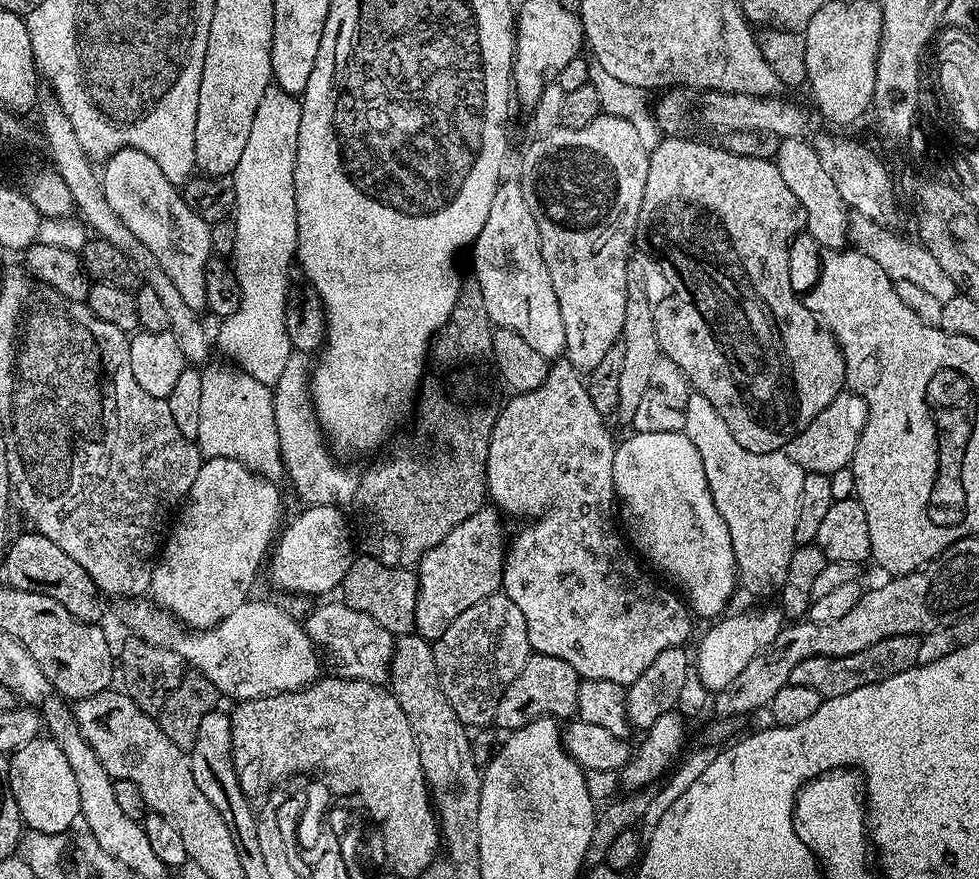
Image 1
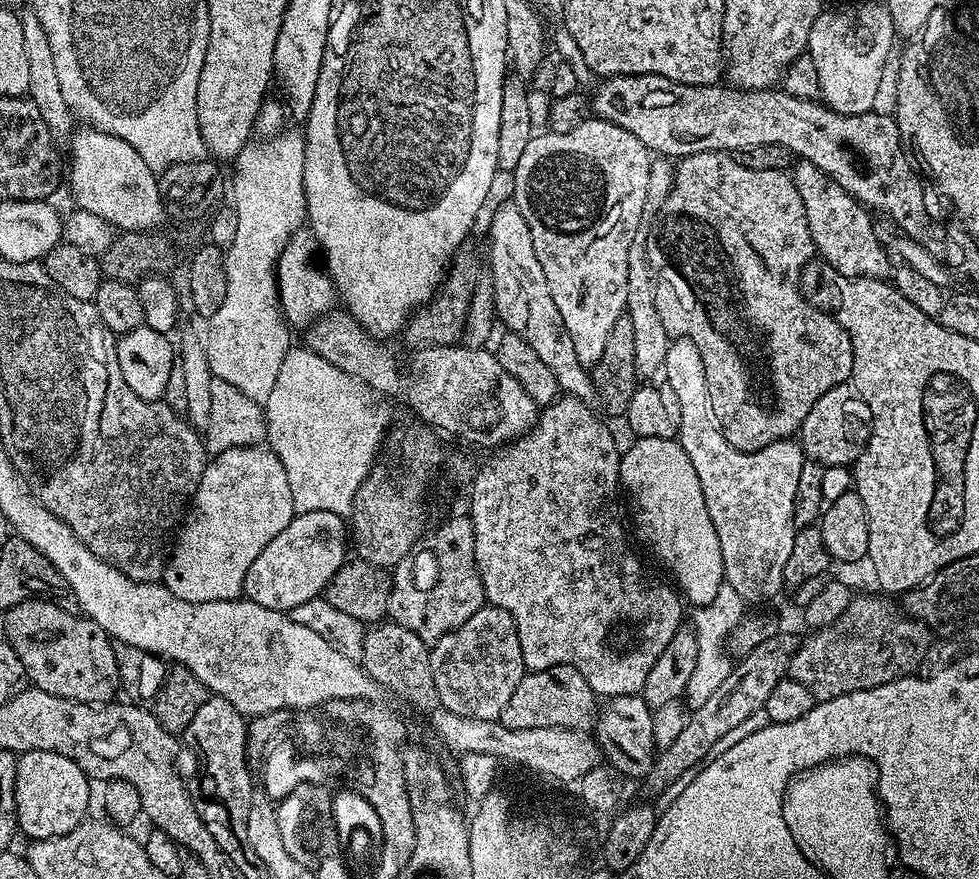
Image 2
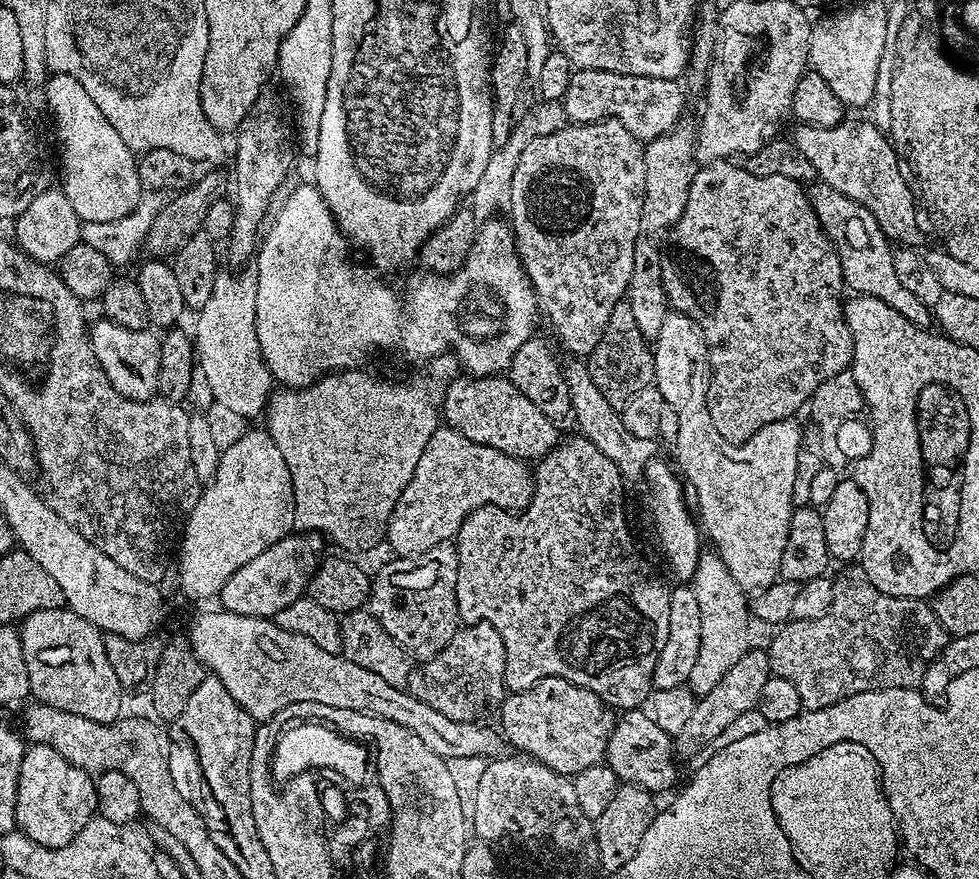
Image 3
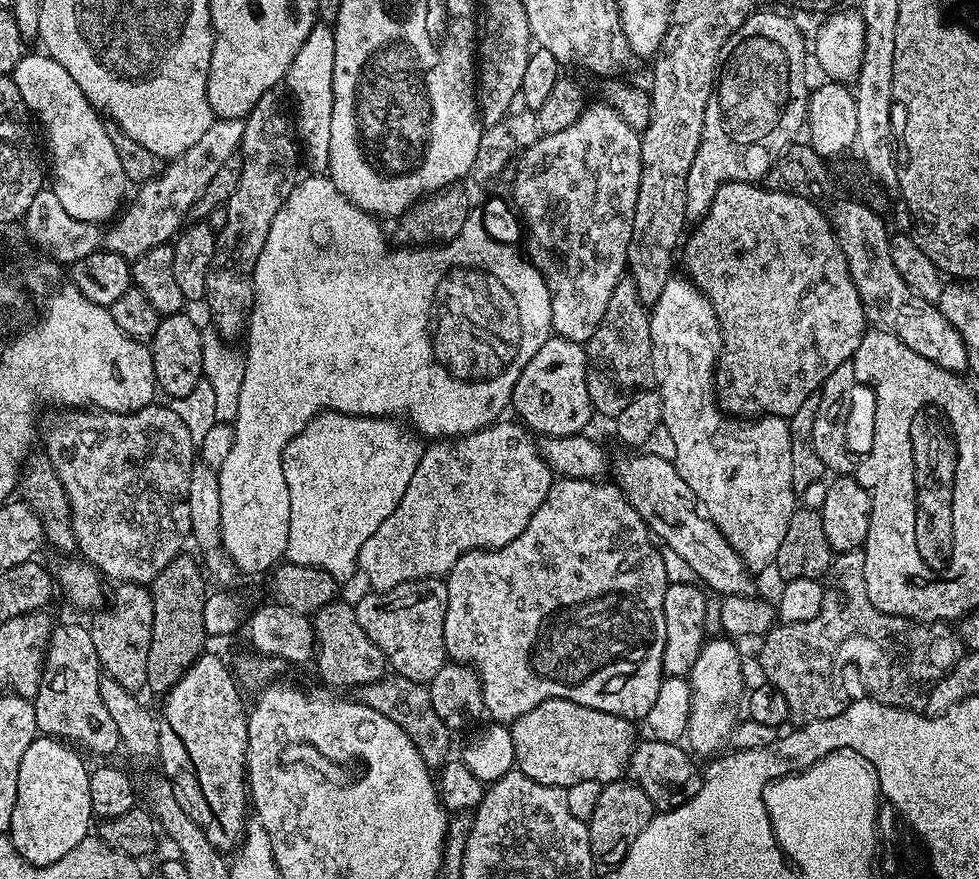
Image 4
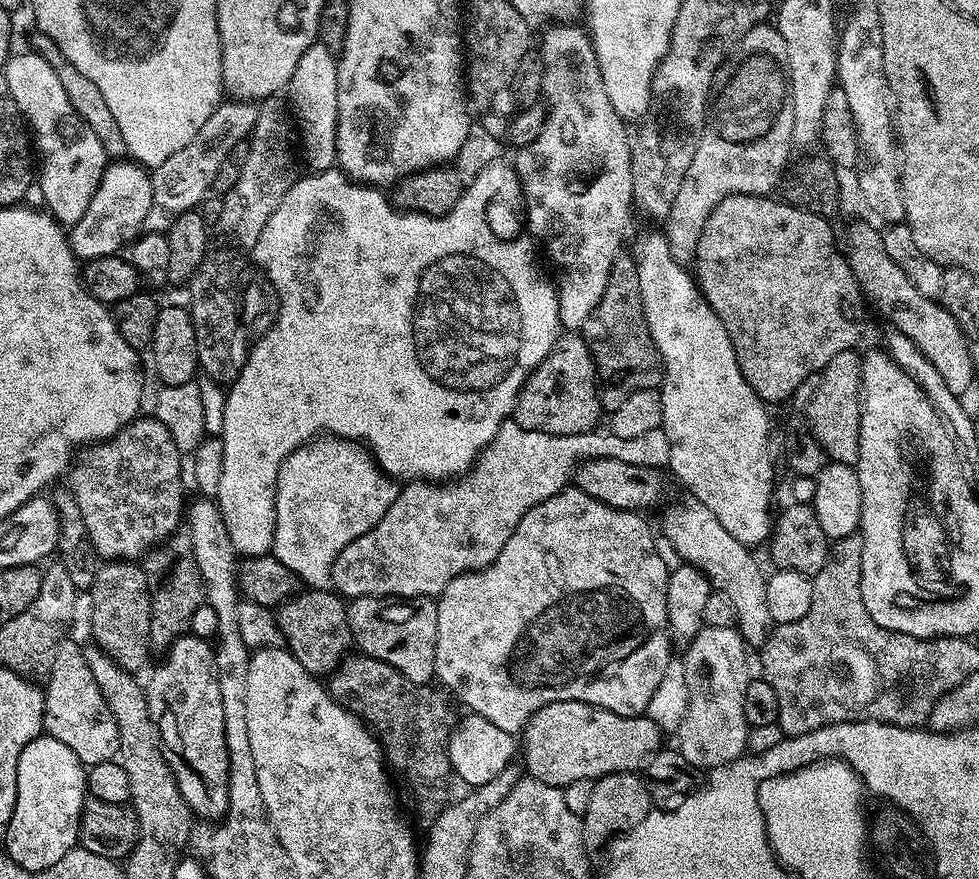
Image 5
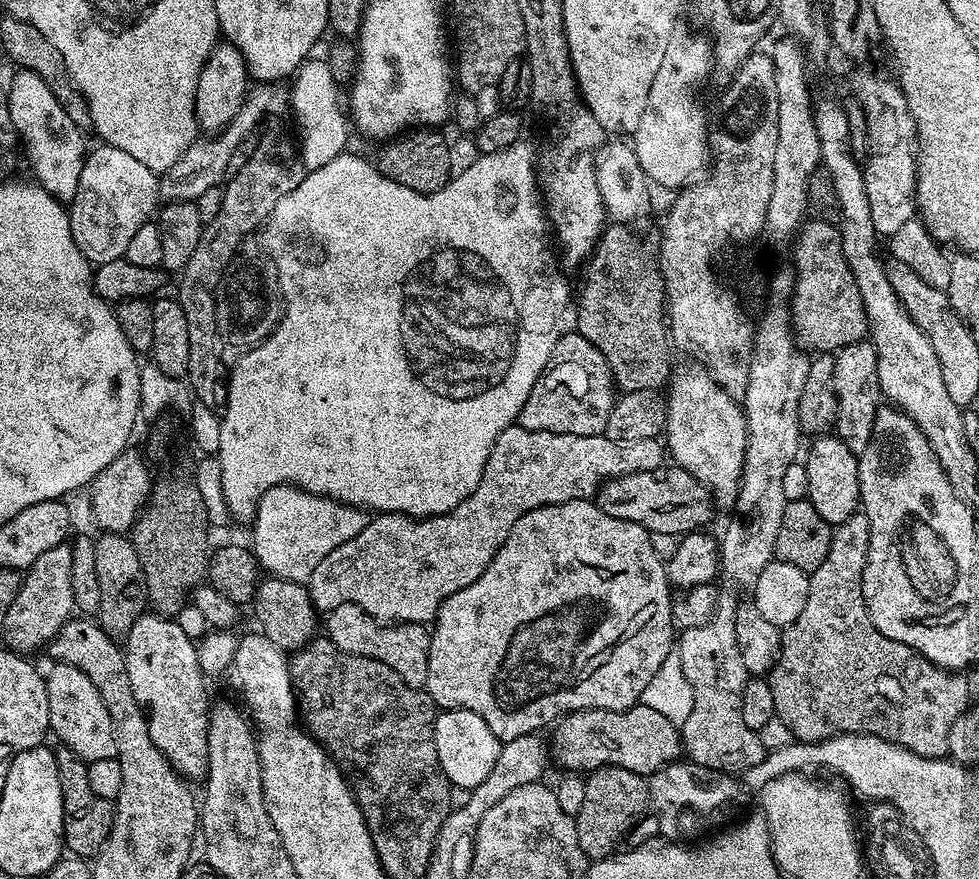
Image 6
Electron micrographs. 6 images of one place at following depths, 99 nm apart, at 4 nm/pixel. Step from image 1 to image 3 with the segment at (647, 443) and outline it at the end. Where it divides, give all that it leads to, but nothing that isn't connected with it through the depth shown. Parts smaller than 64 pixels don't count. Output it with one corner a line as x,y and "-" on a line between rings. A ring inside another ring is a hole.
654,458
644,468
642,480
643,483
648,483
648,504
652,507
652,524
656,527
660,548
664,551
673,574
680,579
677,581
688,582
693,579
702,553
702,546
700,546
702,532
693,513
692,516
688,513
688,504
684,501
683,494
680,493
681,477
671,467
669,468
660,461
660,458

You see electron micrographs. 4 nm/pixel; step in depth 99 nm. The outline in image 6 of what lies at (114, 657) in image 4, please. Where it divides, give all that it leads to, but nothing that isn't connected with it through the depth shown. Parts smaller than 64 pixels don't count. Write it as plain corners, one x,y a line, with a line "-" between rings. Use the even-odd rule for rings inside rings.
104,532
97,535
95,541
94,570
98,574
98,586
102,586
102,600
94,616
107,636
124,638
127,637
130,626
134,626
134,622
138,622
138,618
146,612
142,562
138,562
138,554
127,535

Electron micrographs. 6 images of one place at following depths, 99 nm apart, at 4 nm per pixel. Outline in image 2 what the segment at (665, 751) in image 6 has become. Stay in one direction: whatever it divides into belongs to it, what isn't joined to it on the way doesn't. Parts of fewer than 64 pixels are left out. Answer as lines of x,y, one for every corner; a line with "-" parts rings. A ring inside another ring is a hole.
559,664
546,670
528,672
523,676
510,702
502,710
499,721
514,730
546,727
588,730
593,727
597,711
598,697
586,678
582,678
582,674
574,670
574,666

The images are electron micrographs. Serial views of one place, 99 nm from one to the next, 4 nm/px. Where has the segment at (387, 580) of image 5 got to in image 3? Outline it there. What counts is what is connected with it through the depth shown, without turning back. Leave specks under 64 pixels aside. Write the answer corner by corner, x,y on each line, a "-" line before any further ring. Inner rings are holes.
450,427
436,429
422,458
414,478
406,482
398,506
388,520
386,544
400,556
419,558
434,546
449,543
460,533
460,527
471,512
479,508
502,508
515,513
528,507
532,500
534,476
525,461
502,454
489,444
475,444

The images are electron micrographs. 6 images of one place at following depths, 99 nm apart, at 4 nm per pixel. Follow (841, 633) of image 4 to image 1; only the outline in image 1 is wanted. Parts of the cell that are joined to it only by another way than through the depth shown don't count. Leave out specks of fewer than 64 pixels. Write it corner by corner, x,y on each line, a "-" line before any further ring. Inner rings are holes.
891,636
882,642
874,642
874,646
866,646
866,650
858,650
858,654
806,658
806,662
798,662
798,666
794,666
791,683
798,686
811,686
824,698
841,696
843,692
876,684
894,674
902,674
916,667
920,663
918,658
920,642
919,636

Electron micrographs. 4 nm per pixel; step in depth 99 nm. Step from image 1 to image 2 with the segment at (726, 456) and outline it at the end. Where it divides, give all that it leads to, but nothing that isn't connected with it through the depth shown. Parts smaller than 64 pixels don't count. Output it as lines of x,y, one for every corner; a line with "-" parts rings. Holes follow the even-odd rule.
676,338
669,343
662,376
668,379
665,380
666,386
670,390
674,390
674,394
678,398
678,410
682,410
682,418
678,425
678,439
682,450
686,450
686,458
690,458
690,462
694,465
694,474
698,474
698,482
702,486
702,498
706,498
706,510
710,514
710,522
714,522
714,534
718,534
718,546
722,546
724,579
749,605
760,604
763,600
772,600
779,594
780,588
785,587
784,571
786,570
786,561
790,559
790,550
794,550
794,538
798,531
794,522
794,498
798,494
798,474
802,474
802,466
806,459
804,451
800,449
799,443
792,438
779,440
757,452
739,452
734,446
730,446
730,442
726,442
726,438
722,434
718,418
714,418
714,406
710,406
710,390
706,390
706,374
702,366
702,356
698,354
698,348
694,346
694,342

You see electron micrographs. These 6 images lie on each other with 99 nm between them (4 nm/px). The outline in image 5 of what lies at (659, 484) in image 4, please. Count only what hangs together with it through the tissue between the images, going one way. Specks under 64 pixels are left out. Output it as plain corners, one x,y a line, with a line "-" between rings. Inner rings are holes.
691,494
685,495
685,500
677,502
673,508
663,509
661,518
662,535
670,540
674,549
685,564
693,564
711,582
715,591
721,592
733,604
735,612
735,627
744,639
745,645
763,645
768,639
774,625
770,618
770,610
766,606
766,572
760,569
758,561
752,557
753,549
747,544
738,542
734,534
726,531
726,526
714,518
711,510
706,510
698,498

